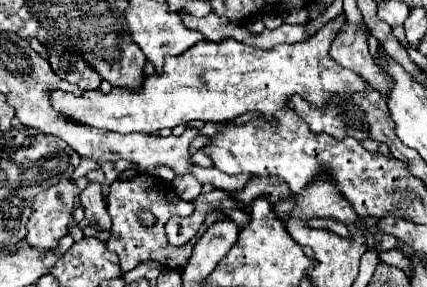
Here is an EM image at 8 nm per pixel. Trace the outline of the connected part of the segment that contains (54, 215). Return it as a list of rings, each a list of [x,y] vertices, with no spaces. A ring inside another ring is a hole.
[[[61,180],[35,196],[25,236],[29,246],[55,250],[59,238],[69,232],[77,194],[73,180]]]

